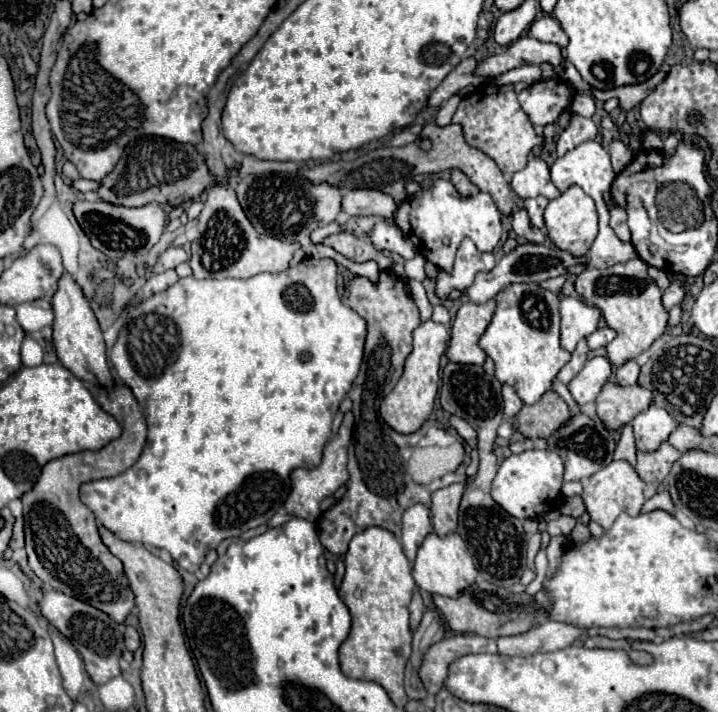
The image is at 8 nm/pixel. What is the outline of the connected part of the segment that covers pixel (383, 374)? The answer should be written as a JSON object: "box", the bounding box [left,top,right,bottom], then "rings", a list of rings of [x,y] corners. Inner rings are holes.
{"box":[317,272,447,556],"rings":[[[381,272],[377,284],[357,276],[349,286],[347,304],[367,322],[369,330],[363,366],[349,390],[349,398],[353,400],[351,412],[355,416],[355,432],[349,460],[351,478],[347,482],[347,494],[317,520],[321,544],[329,552],[339,556],[347,552],[349,540],[369,526],[381,526],[399,536],[403,512],[417,502],[429,506],[429,494],[435,488],[447,486],[447,482],[433,482],[425,486],[417,484],[407,474],[407,460],[411,450],[411,444],[407,442],[409,436],[397,434],[393,428],[383,426],[383,420],[379,418],[379,404],[401,378],[401,368],[405,356],[409,356],[409,348],[413,342],[413,328],[421,324],[419,310],[409,294],[407,282],[393,278],[389,272]]]}

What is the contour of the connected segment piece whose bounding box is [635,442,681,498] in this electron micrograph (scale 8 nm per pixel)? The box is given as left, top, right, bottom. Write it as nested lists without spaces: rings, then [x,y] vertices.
[[[663,442],[653,452],[641,452],[641,450],[637,450],[635,470],[645,480],[645,496],[647,498],[653,496],[653,492],[657,492],[657,486],[665,480],[665,476],[669,474],[669,468],[673,466],[673,462],[679,456],[681,454],[669,442]]]

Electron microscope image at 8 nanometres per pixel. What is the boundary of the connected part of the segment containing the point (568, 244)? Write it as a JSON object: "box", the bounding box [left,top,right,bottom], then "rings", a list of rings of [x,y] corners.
{"box":[545,186,597,256],"rings":[[[569,186],[559,198],[549,200],[545,208],[545,226],[553,244],[573,256],[585,256],[597,236],[597,210],[591,196],[587,196],[579,186]]]}

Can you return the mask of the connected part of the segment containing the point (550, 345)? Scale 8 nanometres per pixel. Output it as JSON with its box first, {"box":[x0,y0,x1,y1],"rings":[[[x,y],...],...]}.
{"box":[479,284,571,404],"rings":[[[509,284],[495,296],[495,302],[495,314],[479,346],[495,362],[499,382],[513,386],[525,404],[535,404],[571,356],[559,344],[559,298],[539,284]]]}

